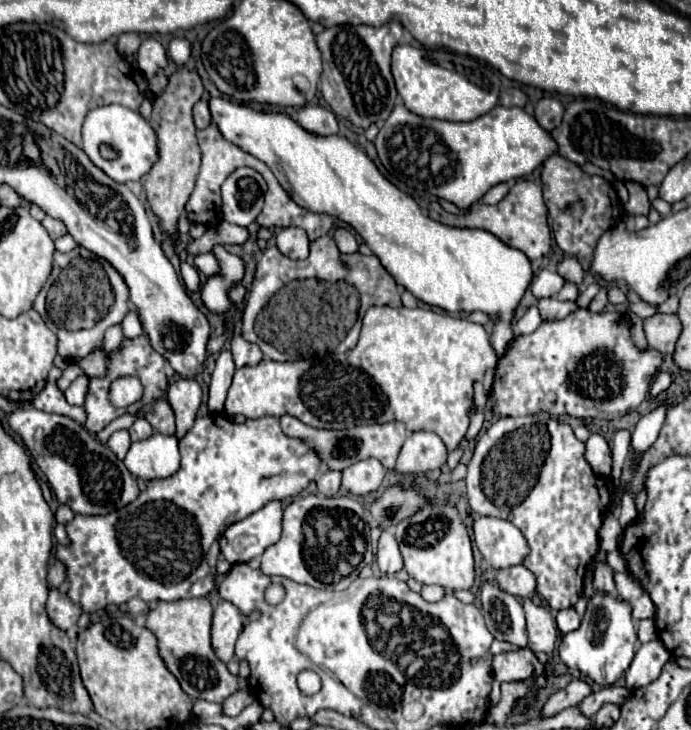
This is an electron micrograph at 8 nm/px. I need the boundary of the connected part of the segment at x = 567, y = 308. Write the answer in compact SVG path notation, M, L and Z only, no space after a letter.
M543 298L537 306L543 320L561 320L577 308L575 302L561 302L557 298Z

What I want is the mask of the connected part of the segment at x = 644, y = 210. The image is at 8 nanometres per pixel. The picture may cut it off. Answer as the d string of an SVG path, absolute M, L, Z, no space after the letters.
M625 182L625 188L629 190L629 200L625 204L625 212L633 214L633 216L637 216L637 214L647 216L651 210L651 204L649 204L645 188L637 182Z

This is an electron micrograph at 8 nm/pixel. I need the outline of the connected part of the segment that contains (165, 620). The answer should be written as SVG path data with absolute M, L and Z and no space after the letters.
M181 598L177 602L157 602L157 606L147 612L145 626L157 636L159 656L169 672L177 678L183 692L191 698L221 702L237 688L245 688L247 682L239 676L233 676L227 666L215 656L209 638L211 616L213 608L207 598Z

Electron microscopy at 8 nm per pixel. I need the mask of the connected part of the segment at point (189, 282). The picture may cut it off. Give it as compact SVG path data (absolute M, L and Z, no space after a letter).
M181 256L181 278L183 278L183 284L189 292L199 292L201 290L201 278L199 278L199 272L195 266L187 264L185 262L185 256Z

